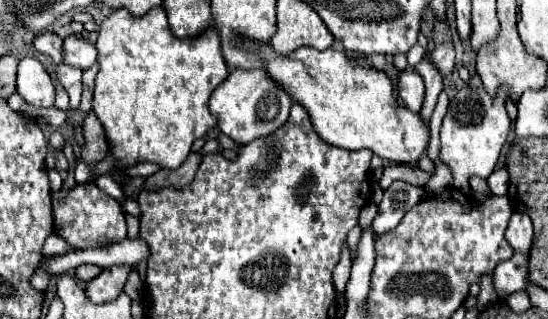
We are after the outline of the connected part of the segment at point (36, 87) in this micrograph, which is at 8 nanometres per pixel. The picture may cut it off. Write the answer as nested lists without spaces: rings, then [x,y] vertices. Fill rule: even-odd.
[[[21,58],[17,68],[17,94],[35,108],[51,108],[55,104],[51,76],[35,58]]]

